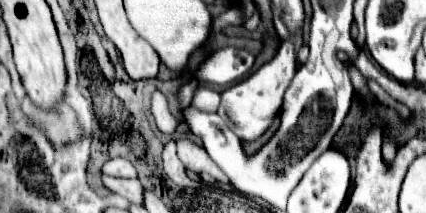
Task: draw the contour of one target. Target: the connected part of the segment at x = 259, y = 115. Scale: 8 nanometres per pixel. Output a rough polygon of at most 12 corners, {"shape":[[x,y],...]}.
{"shape":[[294,41],[222,91],[220,115],[258,141],[296,73]]}

